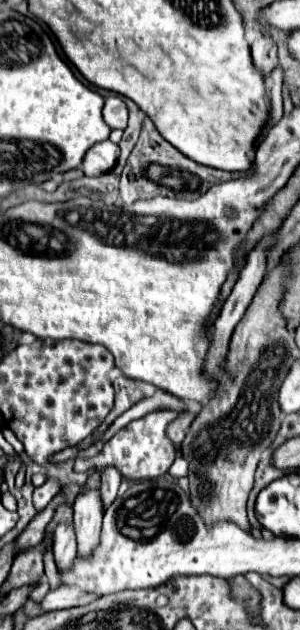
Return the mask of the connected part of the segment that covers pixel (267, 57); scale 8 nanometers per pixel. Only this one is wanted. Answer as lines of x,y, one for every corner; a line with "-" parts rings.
262,35
252,43
252,57
256,67
268,77
272,69
278,65
278,55
276,55
276,43
272,41
270,35

